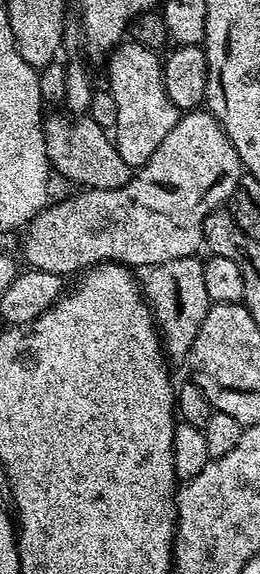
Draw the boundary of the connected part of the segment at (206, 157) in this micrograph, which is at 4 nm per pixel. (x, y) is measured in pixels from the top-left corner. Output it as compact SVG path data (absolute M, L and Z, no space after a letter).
M190 110L179 115L176 126L168 130L168 138L156 146L156 154L143 168L131 175L130 181L116 190L87 188L59 204L47 203L25 225L22 236L22 256L27 265L63 278L73 277L95 264L124 264L131 270L149 270L155 264L172 258L192 256L203 247L202 227L208 214L226 208L234 199L244 169L228 134L209 110Z

